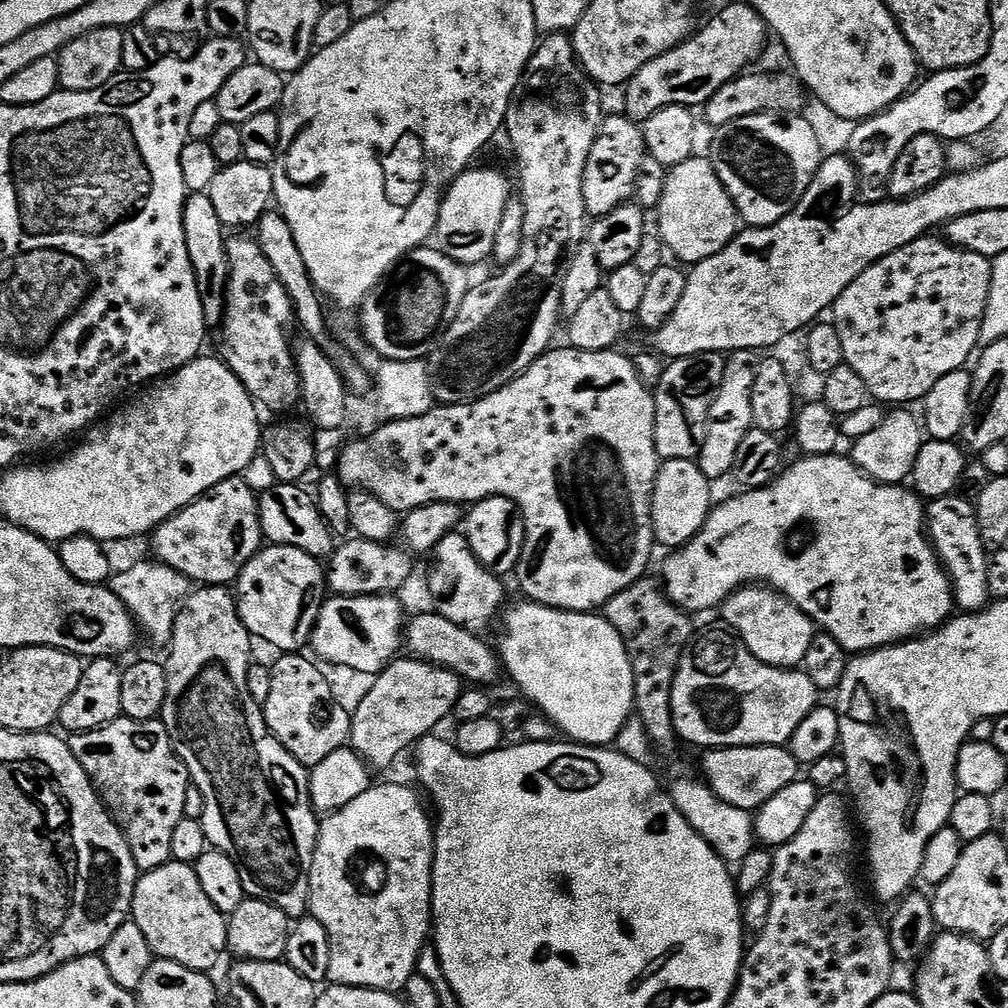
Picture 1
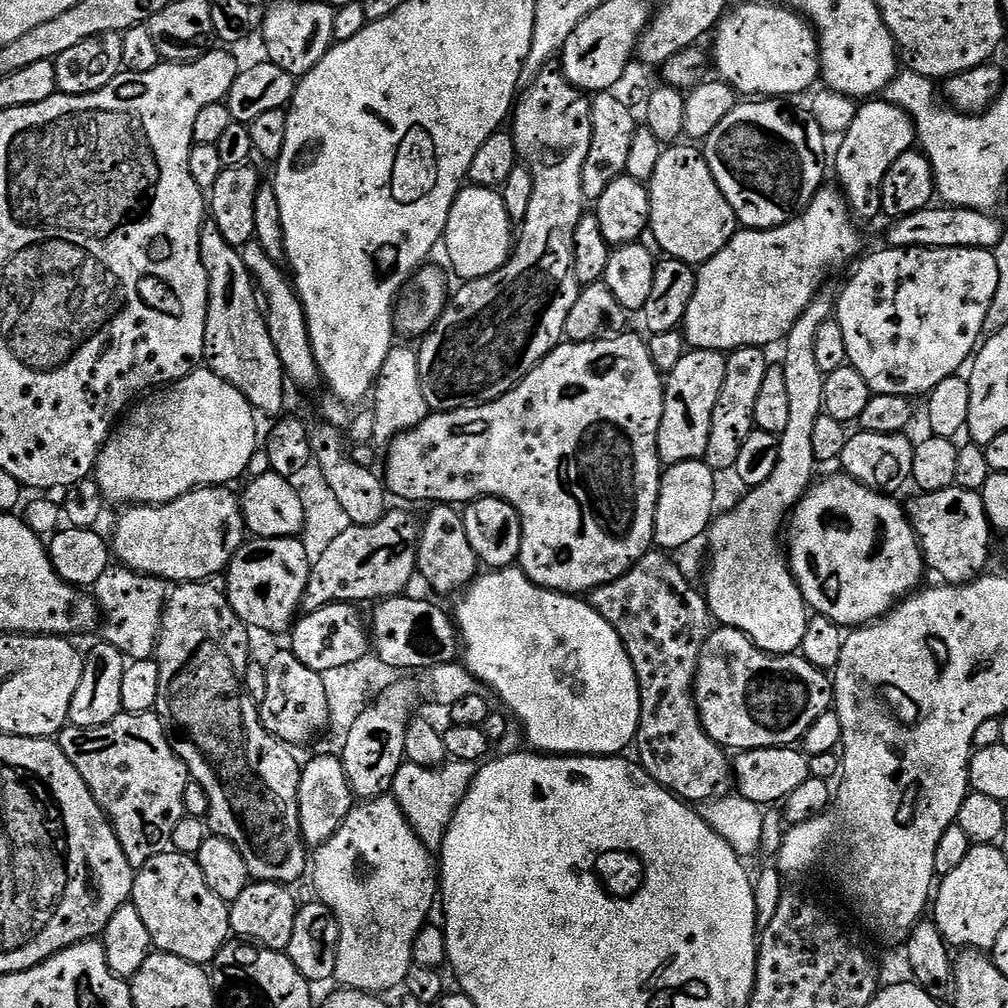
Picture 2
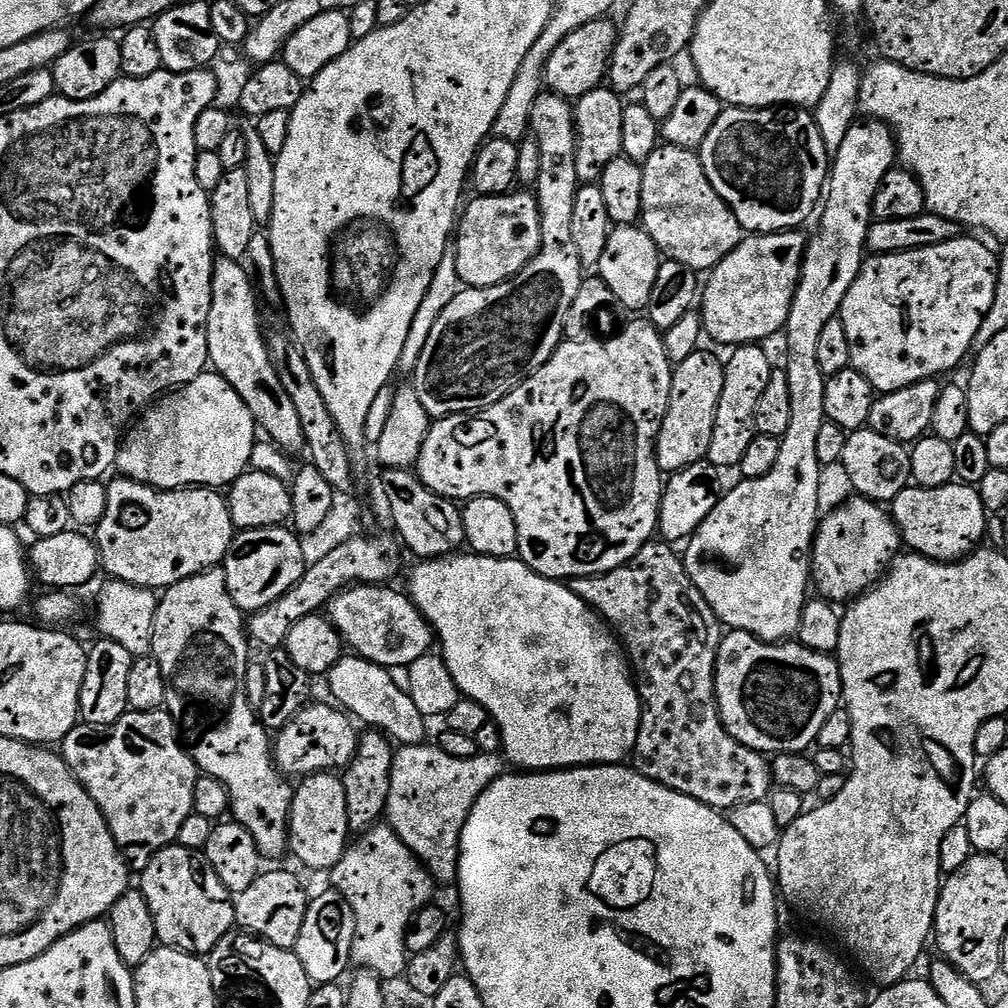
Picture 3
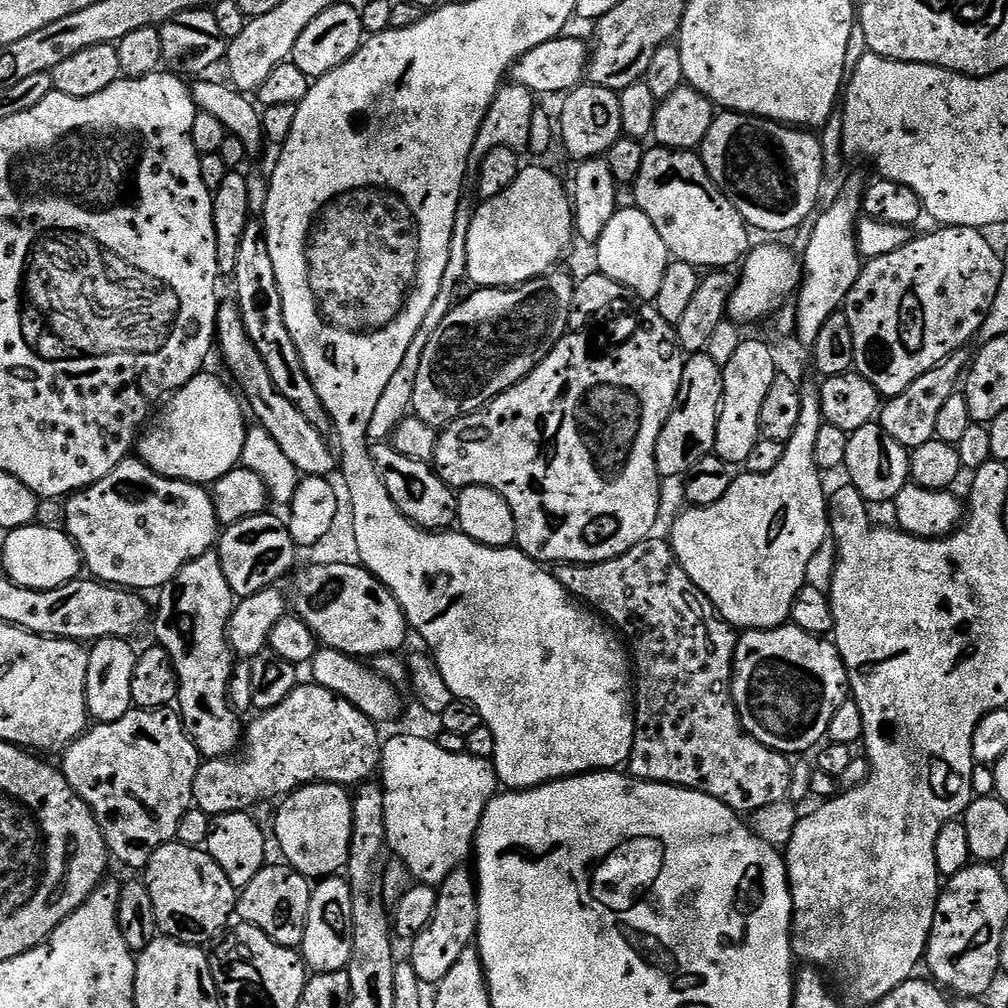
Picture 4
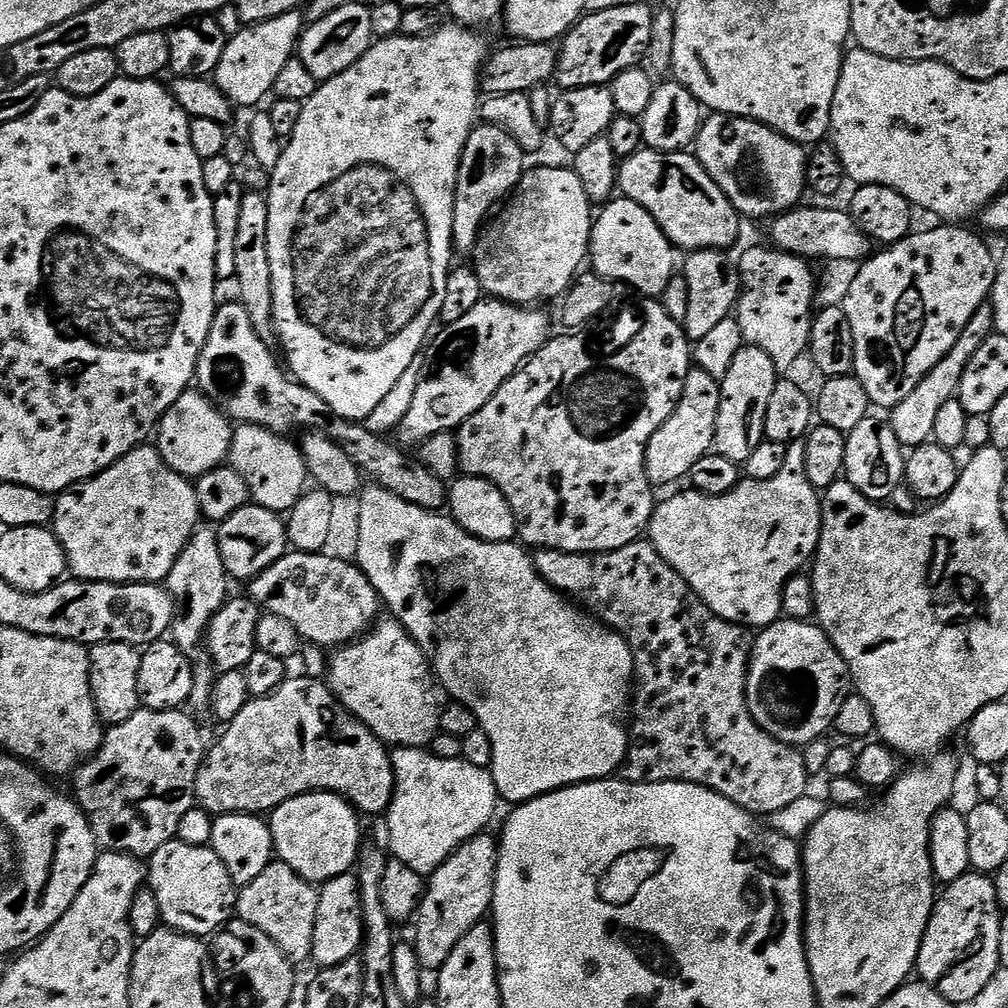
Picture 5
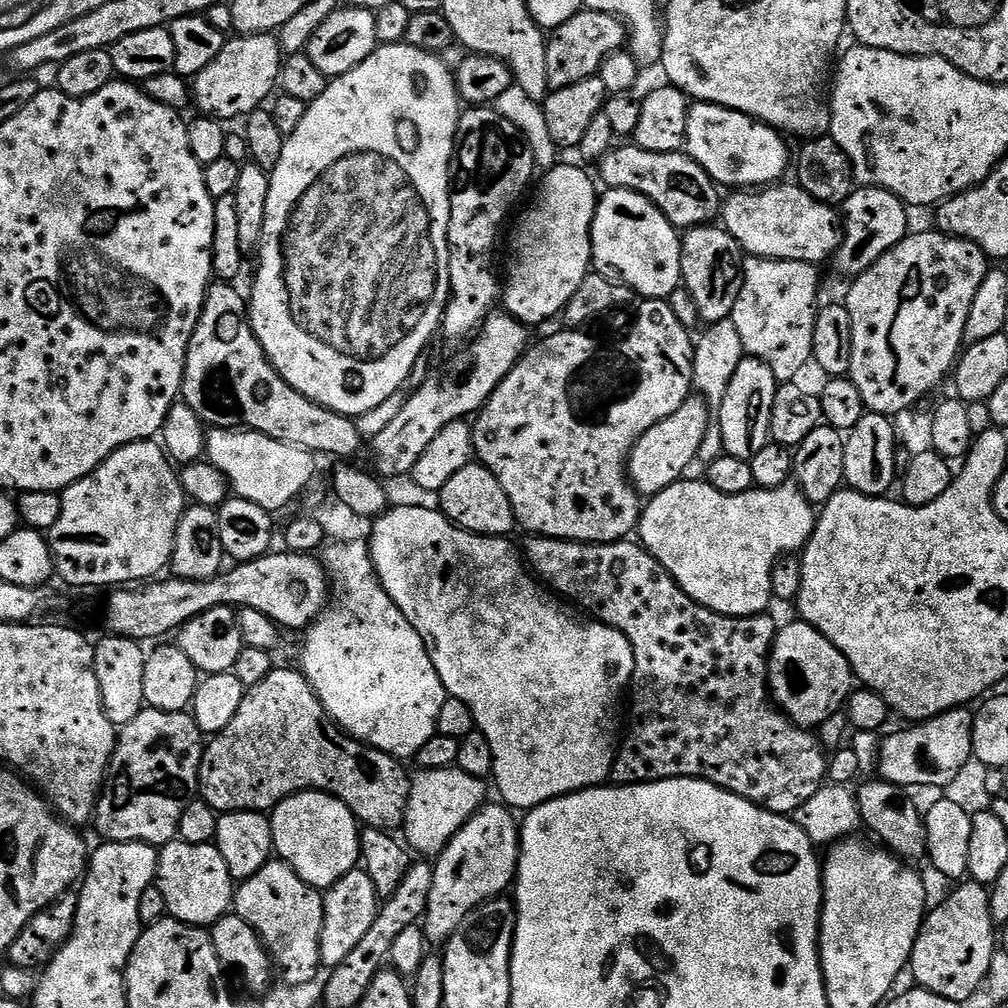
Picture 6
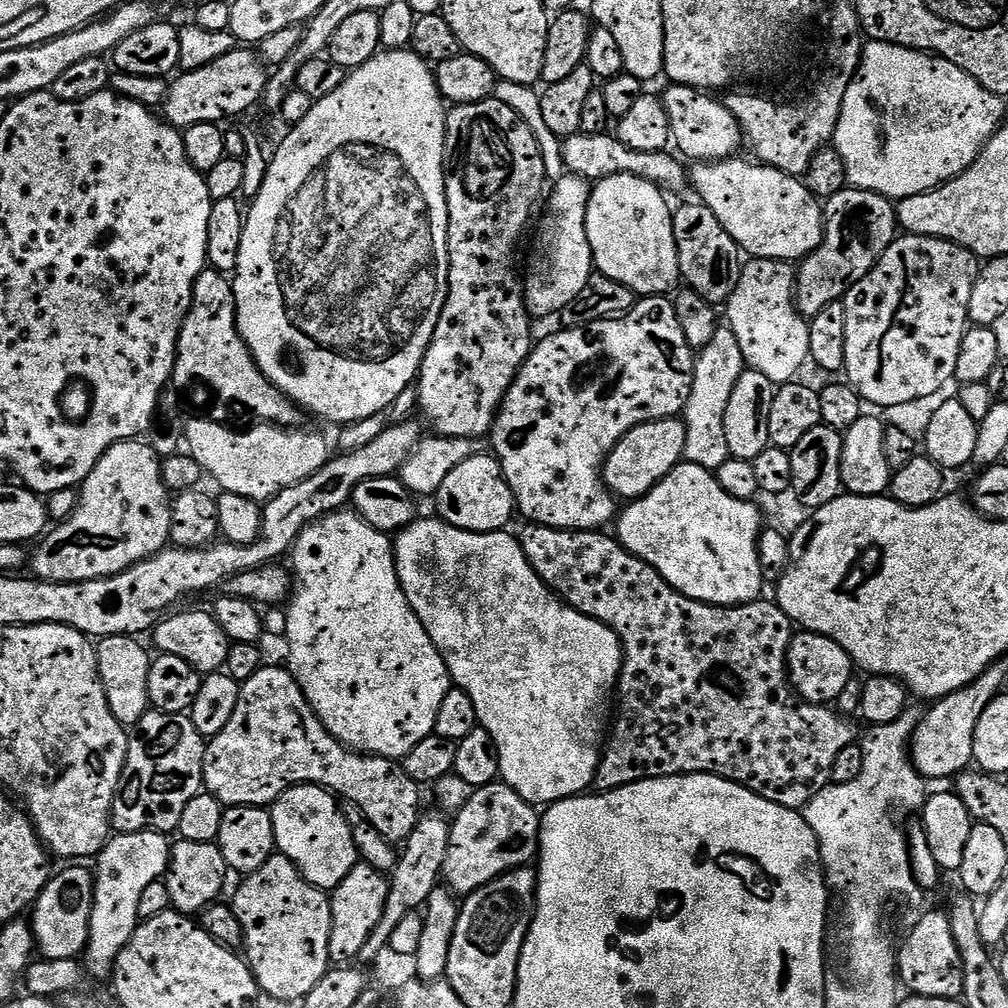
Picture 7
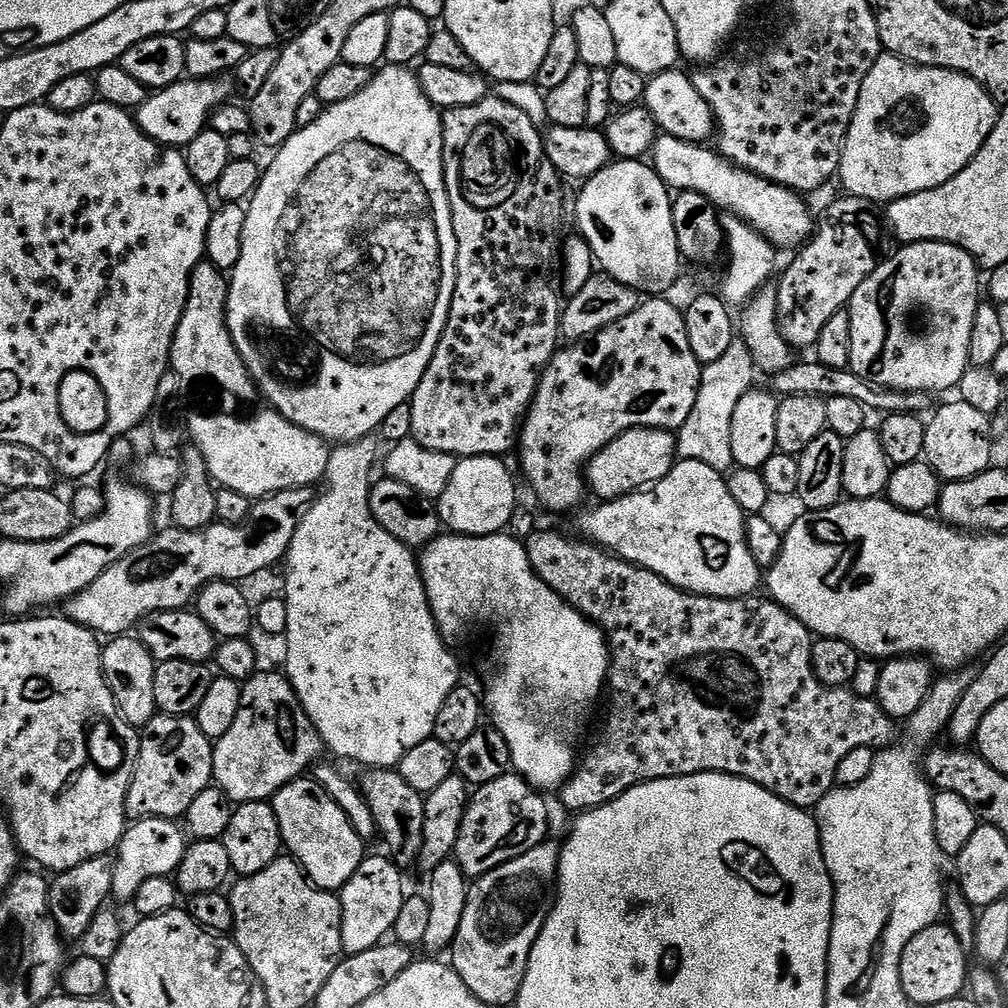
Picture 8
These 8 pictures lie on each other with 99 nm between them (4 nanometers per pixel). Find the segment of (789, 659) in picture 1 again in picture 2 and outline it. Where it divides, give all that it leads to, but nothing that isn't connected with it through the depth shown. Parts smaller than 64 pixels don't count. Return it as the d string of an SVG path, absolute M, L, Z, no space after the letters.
M828 290L817 292L816 297L796 319L784 340L785 354L782 367L786 374L786 390L790 401L790 426L786 426L783 436L780 437L778 466L774 466L774 474L770 474L770 478L762 482L762 486L747 489L743 493L745 496L729 512L721 511L708 525L706 533L709 552L706 599L713 621L717 625L746 634L763 652L769 652L771 656L791 656L799 653L810 615L802 590L792 577L792 565L788 563L786 548L782 543L782 533L785 531L786 521L804 497L804 493L812 487L814 477L817 475L815 472L818 461L814 458L812 438L814 422L824 410L822 386L826 374L818 370L818 362L814 359L814 338L818 334L818 326L833 315L836 302L837 297L833 293L831 296Z

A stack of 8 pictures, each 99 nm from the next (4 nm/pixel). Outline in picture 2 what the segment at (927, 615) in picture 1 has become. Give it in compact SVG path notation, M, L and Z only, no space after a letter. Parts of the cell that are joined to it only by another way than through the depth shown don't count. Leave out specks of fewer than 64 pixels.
M839 475L828 476L825 480L817 479L812 487L804 493L804 497L801 498L799 504L796 505L790 517L790 527L786 532L786 555L788 563L792 565L792 577L795 578L796 585L802 590L809 609L815 615L830 618L845 630L855 630L863 625L871 624L874 620L879 620L881 616L888 615L899 601L917 591L922 584L920 579L926 576L926 565L924 556L920 553L920 543L916 537L916 532L912 528L912 523L908 521L905 505L903 503L899 504L896 498L891 495L875 492L874 489L866 487L865 484L859 484L852 476Z

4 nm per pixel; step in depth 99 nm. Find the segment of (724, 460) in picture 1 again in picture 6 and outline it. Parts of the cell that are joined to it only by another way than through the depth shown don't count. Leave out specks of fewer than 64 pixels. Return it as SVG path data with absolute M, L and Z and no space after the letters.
M745 358L730 380L729 388L723 400L718 404L724 451L734 458L742 458L749 462L758 454L758 450L770 443L770 414L774 410L774 398L778 387L777 380L770 366L761 360Z

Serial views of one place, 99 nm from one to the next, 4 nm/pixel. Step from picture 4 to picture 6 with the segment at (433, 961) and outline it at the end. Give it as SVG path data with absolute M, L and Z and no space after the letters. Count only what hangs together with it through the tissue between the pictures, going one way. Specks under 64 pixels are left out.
M485 803L477 809L469 820L462 825L439 855L435 857L432 873L434 874L434 887L430 890L428 905L424 911L422 927L429 945L443 946L448 939L462 926L464 919L478 906L487 900L494 900L505 895L504 892L513 887L516 879L516 867L520 861L520 824L515 820L513 809L503 803Z

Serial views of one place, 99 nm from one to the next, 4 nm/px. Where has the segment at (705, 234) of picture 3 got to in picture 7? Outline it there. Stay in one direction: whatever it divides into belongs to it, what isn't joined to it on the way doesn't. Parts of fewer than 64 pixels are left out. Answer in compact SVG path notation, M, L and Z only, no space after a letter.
M577 134L567 137L563 141L563 146L564 161L568 172L573 176L582 176L589 182L605 180L614 174L634 174L638 178L648 180L668 194L680 192L684 187L687 189L690 184L689 173L679 164L681 161L675 155L673 155L674 157L668 156L667 151L639 152L638 150L630 150L630 146L626 146L612 134L603 136Z

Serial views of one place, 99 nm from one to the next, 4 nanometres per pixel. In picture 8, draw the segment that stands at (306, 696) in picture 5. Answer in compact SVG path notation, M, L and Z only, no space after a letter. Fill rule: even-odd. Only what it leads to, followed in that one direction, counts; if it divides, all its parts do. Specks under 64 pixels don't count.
M280 670L257 672L255 676L243 681L238 718L234 718L234 723L230 725L230 730L226 730L223 738L215 741L212 750L212 778L215 787L222 789L228 799L236 804L245 804L251 800L271 801L279 788L292 780L301 779L307 773L304 771L308 767L309 771L321 759L320 752L324 751L324 741L304 713L287 675ZM377 768L363 773L364 784L362 791L365 802L374 814L376 831L379 839L389 848L390 858L400 865L401 869L415 865L420 859L422 850L422 818L424 817L424 796L409 786L406 778L400 776L399 771Z

